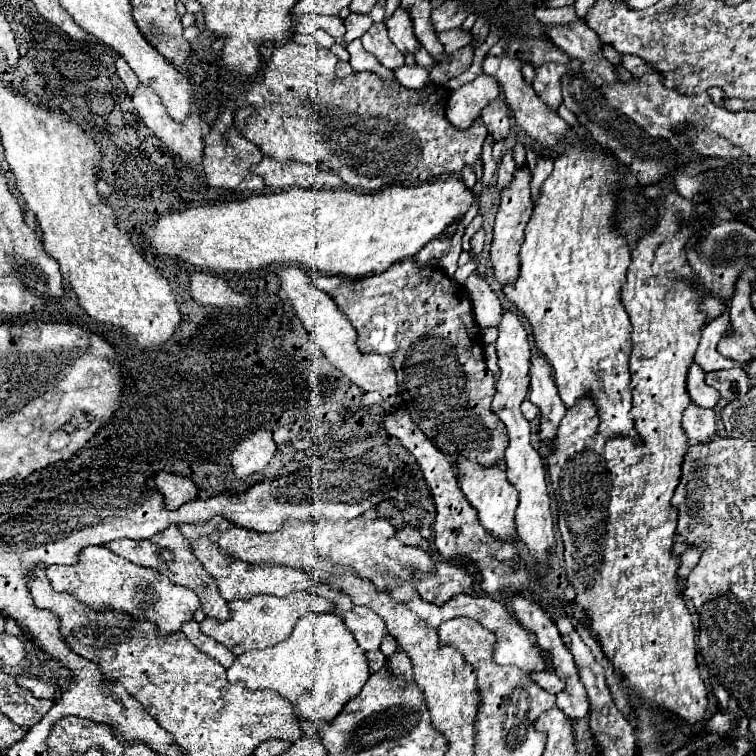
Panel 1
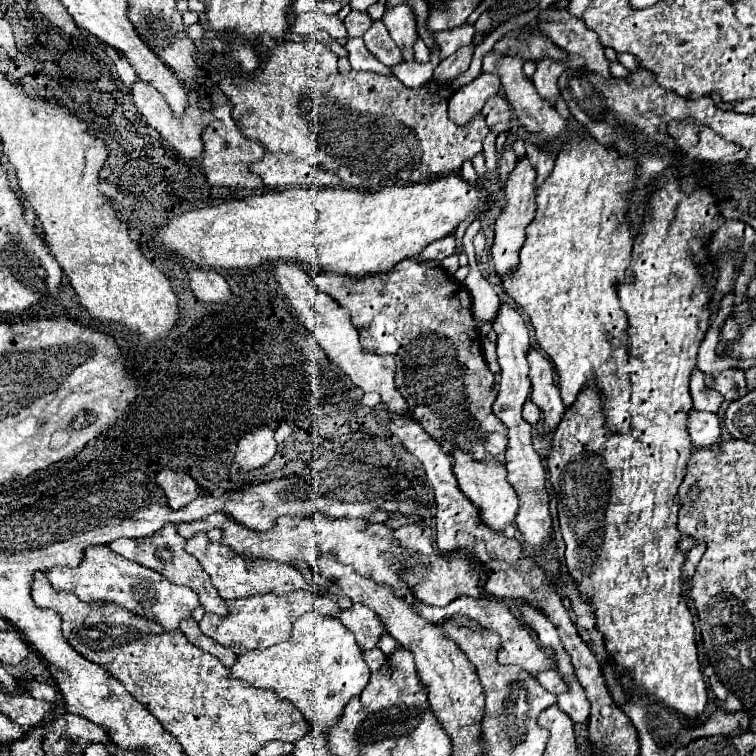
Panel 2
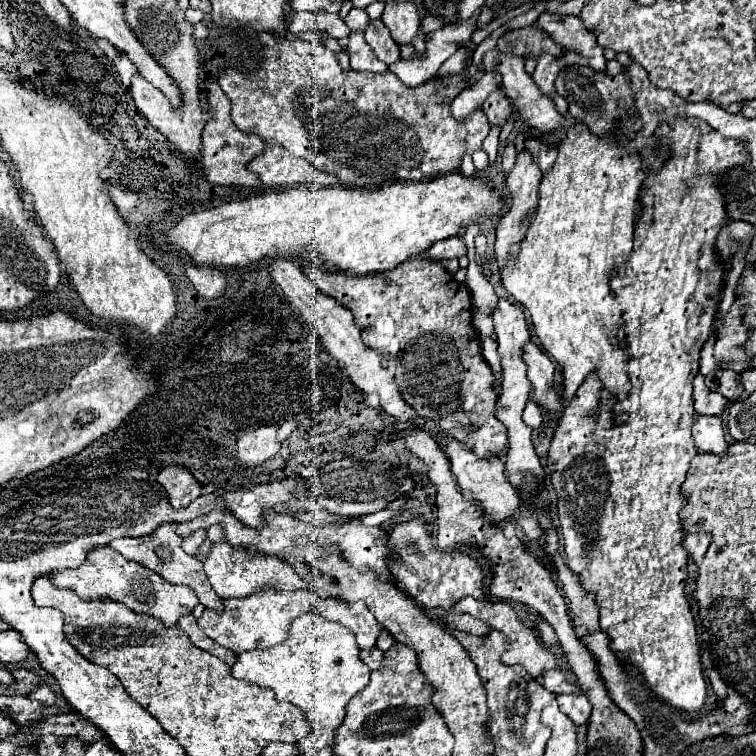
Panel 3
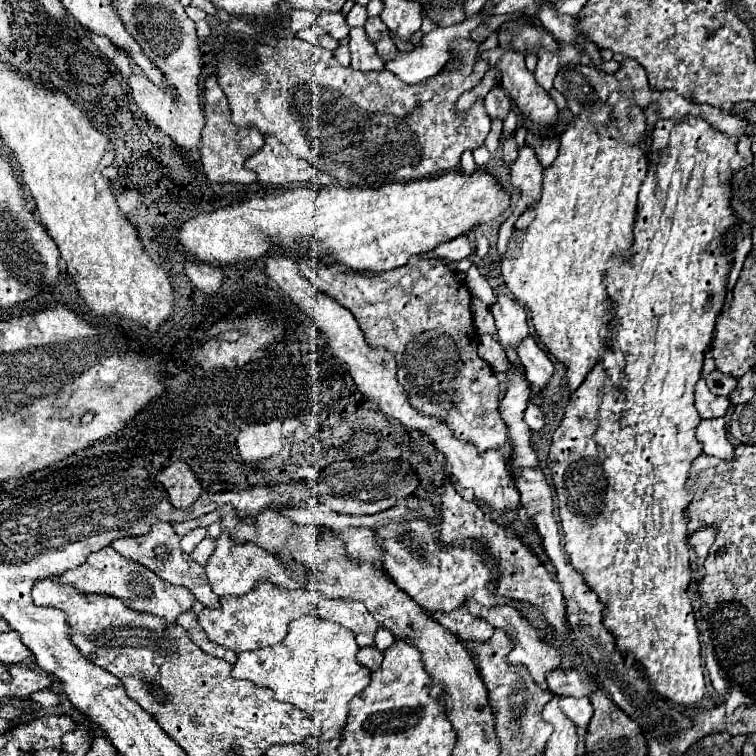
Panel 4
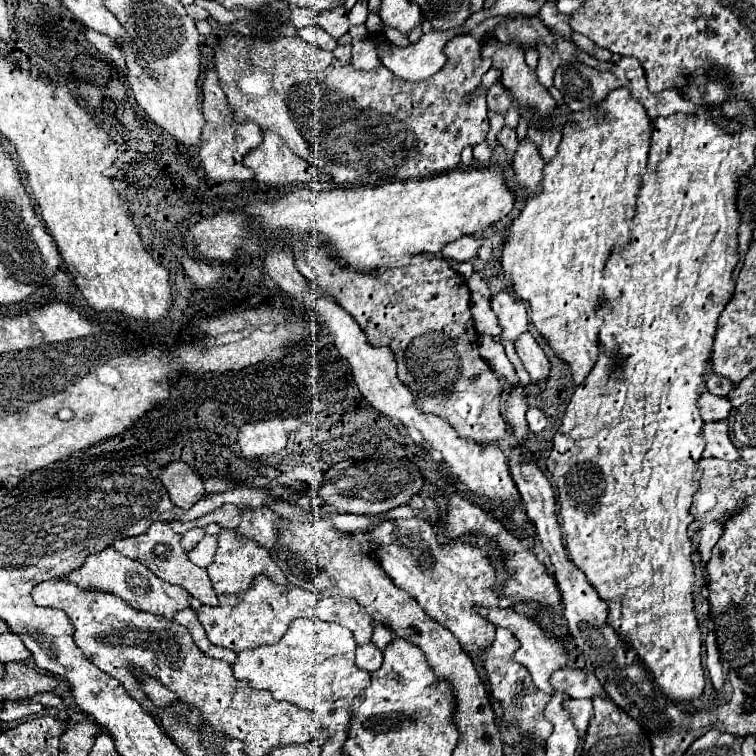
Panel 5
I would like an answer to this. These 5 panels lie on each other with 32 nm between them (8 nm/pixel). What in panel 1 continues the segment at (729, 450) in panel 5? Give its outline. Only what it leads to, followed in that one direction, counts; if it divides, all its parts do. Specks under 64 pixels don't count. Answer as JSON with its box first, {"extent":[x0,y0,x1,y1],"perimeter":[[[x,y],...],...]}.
{"extent":[682,402,716,444],"perimeter":[[[690,402],[690,406],[684,410],[682,428],[692,444],[706,442],[716,434],[716,422],[714,422],[714,410],[708,408],[696,408],[696,404]]]}

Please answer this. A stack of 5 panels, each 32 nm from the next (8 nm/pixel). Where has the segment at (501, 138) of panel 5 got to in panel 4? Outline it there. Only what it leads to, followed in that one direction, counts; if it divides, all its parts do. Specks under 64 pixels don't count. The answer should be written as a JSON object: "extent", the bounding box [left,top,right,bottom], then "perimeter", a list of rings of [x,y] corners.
{"extent":[502,138,518,166],"perimeter":[[[502,138],[502,150],[504,150],[504,164],[506,166],[510,166],[510,164],[514,164],[514,160],[516,160],[516,152],[518,152],[518,146],[516,146],[516,142],[514,142],[514,138]]]}

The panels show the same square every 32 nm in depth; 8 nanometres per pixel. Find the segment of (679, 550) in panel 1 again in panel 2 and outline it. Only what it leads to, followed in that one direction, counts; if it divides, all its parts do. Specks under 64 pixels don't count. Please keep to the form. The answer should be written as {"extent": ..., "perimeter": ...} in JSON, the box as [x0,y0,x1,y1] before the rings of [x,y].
{"extent":[678,538,706,578],"perimeter":[[[682,538],[680,544],[678,544],[678,548],[680,548],[680,550],[684,552],[684,556],[686,556],[684,568],[682,568],[684,578],[690,578],[690,576],[694,574],[696,566],[698,566],[698,562],[700,562],[704,550],[706,550],[706,544],[704,544],[704,542],[694,542],[694,540],[690,540],[690,538]]]}

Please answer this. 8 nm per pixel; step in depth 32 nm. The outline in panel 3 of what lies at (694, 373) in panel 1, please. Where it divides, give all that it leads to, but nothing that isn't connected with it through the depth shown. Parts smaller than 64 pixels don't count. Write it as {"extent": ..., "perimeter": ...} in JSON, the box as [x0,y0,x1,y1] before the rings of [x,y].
{"extent":[692,374,728,416],"perimeter":[[[696,374],[696,380],[692,382],[692,388],[694,388],[694,408],[696,408],[696,412],[710,414],[710,416],[722,414],[722,408],[728,400],[722,394],[706,388],[702,374]]]}

